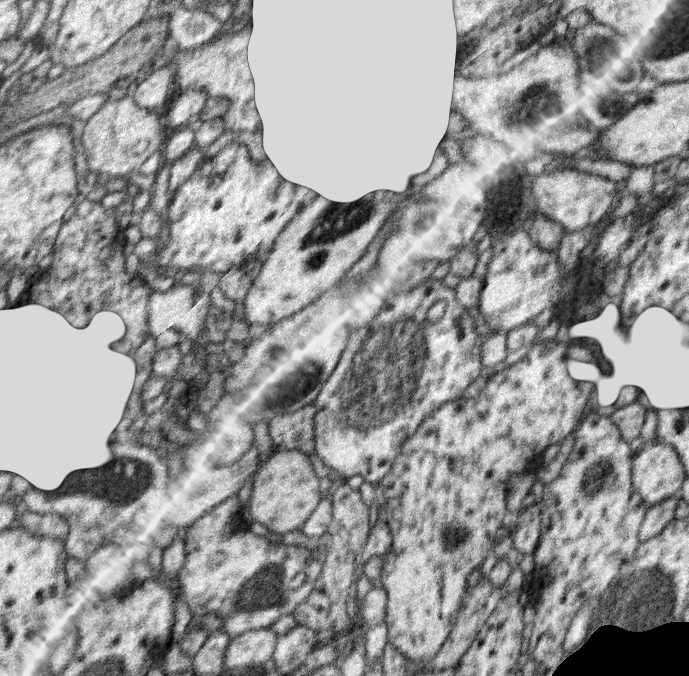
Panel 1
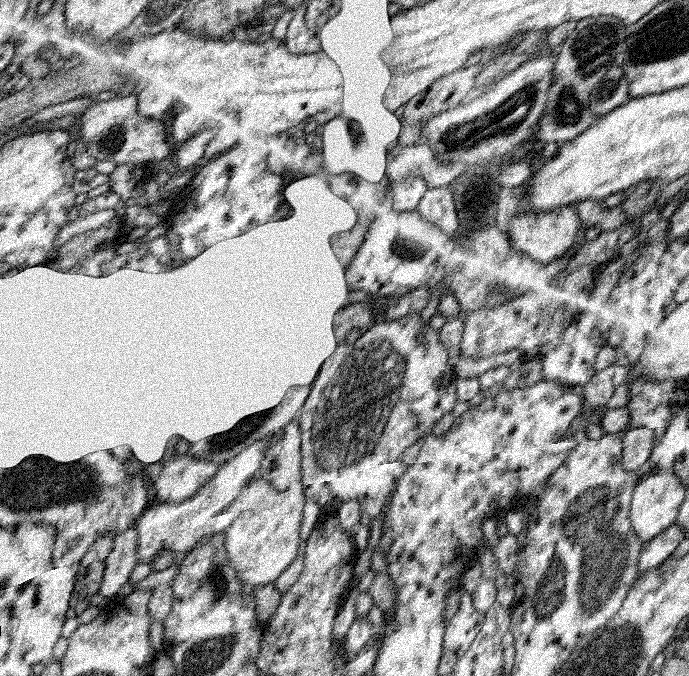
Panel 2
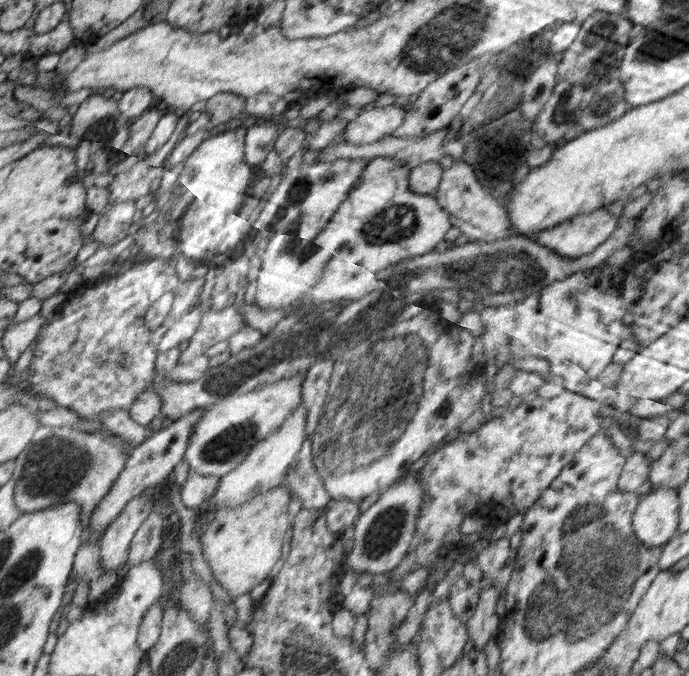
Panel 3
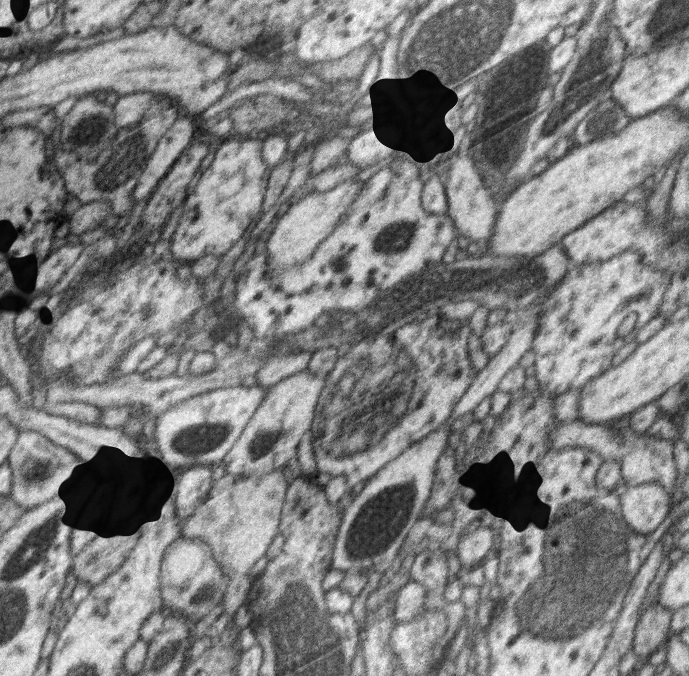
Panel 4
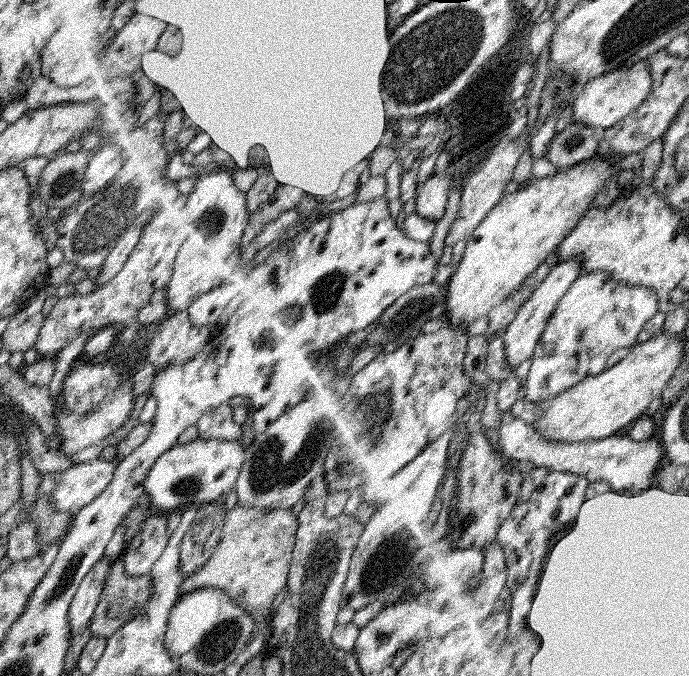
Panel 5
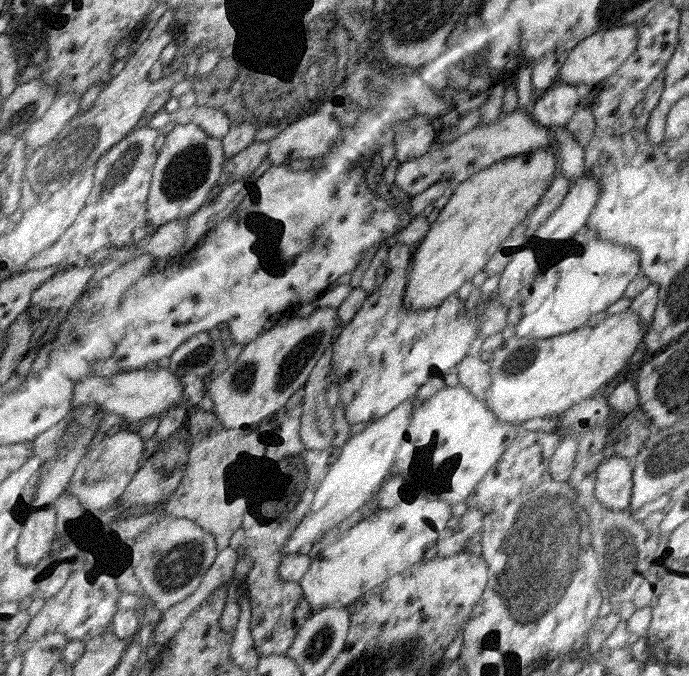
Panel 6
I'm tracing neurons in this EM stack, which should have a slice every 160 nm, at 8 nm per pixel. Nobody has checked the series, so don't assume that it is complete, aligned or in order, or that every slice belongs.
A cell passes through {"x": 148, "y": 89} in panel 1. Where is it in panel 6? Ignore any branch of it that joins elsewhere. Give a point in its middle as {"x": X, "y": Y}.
{"x": 65, "y": 109}

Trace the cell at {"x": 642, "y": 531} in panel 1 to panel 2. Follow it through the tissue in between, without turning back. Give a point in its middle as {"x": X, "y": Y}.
{"x": 661, "y": 549}

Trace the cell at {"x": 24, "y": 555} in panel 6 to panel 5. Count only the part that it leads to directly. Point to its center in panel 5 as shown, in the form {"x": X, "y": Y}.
{"x": 87, "y": 598}

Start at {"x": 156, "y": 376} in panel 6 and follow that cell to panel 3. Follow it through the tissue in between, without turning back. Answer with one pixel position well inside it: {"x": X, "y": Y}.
{"x": 228, "y": 432}

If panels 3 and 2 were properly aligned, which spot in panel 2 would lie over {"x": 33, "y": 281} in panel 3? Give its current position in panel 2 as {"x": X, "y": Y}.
{"x": 6, "y": 266}

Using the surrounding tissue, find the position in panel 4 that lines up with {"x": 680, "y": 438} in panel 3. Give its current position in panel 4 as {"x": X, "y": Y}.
{"x": 660, "y": 427}

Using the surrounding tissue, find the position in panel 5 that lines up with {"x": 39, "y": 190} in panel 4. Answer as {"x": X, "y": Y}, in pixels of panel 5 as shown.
{"x": 30, "y": 248}

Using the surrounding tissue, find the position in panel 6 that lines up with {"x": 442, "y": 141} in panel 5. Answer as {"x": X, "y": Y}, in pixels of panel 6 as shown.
{"x": 437, "y": 89}

